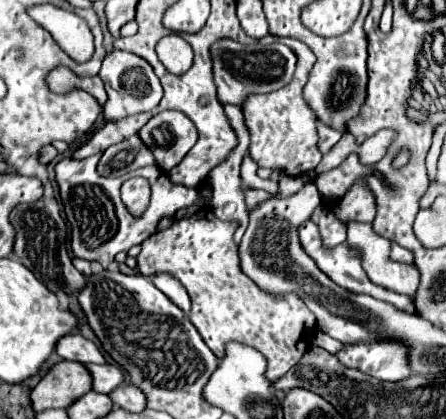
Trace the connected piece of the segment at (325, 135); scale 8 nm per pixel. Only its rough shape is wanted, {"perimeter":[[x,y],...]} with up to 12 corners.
{"perimeter":[[323,123],[317,125],[318,148],[325,155],[342,137]]}

